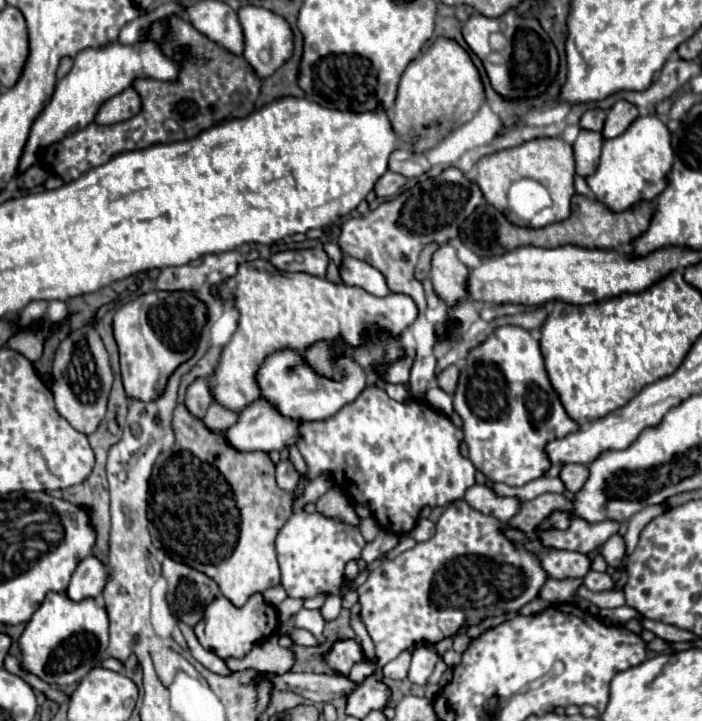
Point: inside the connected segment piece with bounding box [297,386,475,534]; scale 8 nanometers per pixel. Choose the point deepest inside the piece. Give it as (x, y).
(377, 440)

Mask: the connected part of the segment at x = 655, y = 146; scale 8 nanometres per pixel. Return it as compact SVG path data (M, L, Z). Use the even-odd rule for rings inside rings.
M643 116L617 138L605 140L601 150L601 162L587 184L599 202L605 202L611 210L627 210L641 200L655 200L669 184L667 176L673 166L671 134L667 126L655 116Z

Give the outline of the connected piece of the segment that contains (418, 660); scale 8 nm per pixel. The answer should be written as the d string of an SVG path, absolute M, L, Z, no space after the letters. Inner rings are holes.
M427 648L415 650L413 660L411 660L411 668L409 668L409 680L411 680L413 684L425 686L427 680L429 680L429 676L431 676L433 670L435 670L437 660L439 660L439 656L433 654L433 652L427 650Z

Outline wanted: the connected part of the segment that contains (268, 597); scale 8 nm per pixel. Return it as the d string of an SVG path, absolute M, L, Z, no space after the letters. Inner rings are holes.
M275 586L275 588L267 588L265 592L263 592L263 600L267 602L267 604L271 604L271 606L277 606L277 604L281 604L283 600L285 600L285 590L281 588L281 586Z

